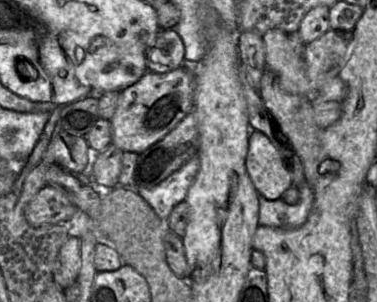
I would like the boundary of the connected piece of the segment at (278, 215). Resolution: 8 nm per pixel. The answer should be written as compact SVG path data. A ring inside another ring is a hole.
M306 180L296 187L300 198L294 205L285 203L281 198L267 200L259 194L259 226L294 229L307 221L312 210L314 194Z

